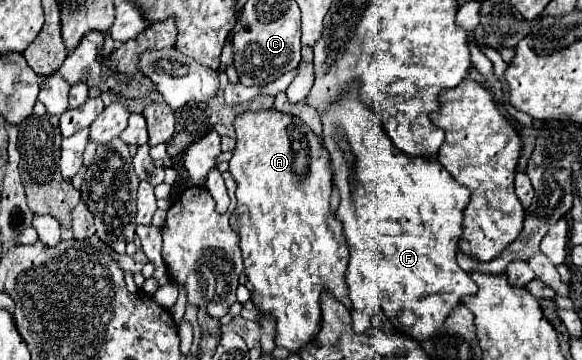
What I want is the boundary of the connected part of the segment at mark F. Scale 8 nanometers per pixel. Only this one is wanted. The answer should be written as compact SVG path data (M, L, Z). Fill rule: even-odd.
M354 91L344 95L336 107L320 115L320 119L324 123L324 143L334 165L334 181L340 189L340 205L336 215L342 219L350 249L346 283L350 287L354 311L372 315L378 313L378 303L382 303L384 315L402 331L404 325L400 323L398 313L400 309L410 309L416 315L416 321L412 327L404 329L404 333L422 343L442 329L446 315L450 315L454 307L460 307L466 295L474 295L478 291L470 275L456 263L470 189L460 187L438 161L422 157L412 159L404 155L380 127L378 117L358 99Z

